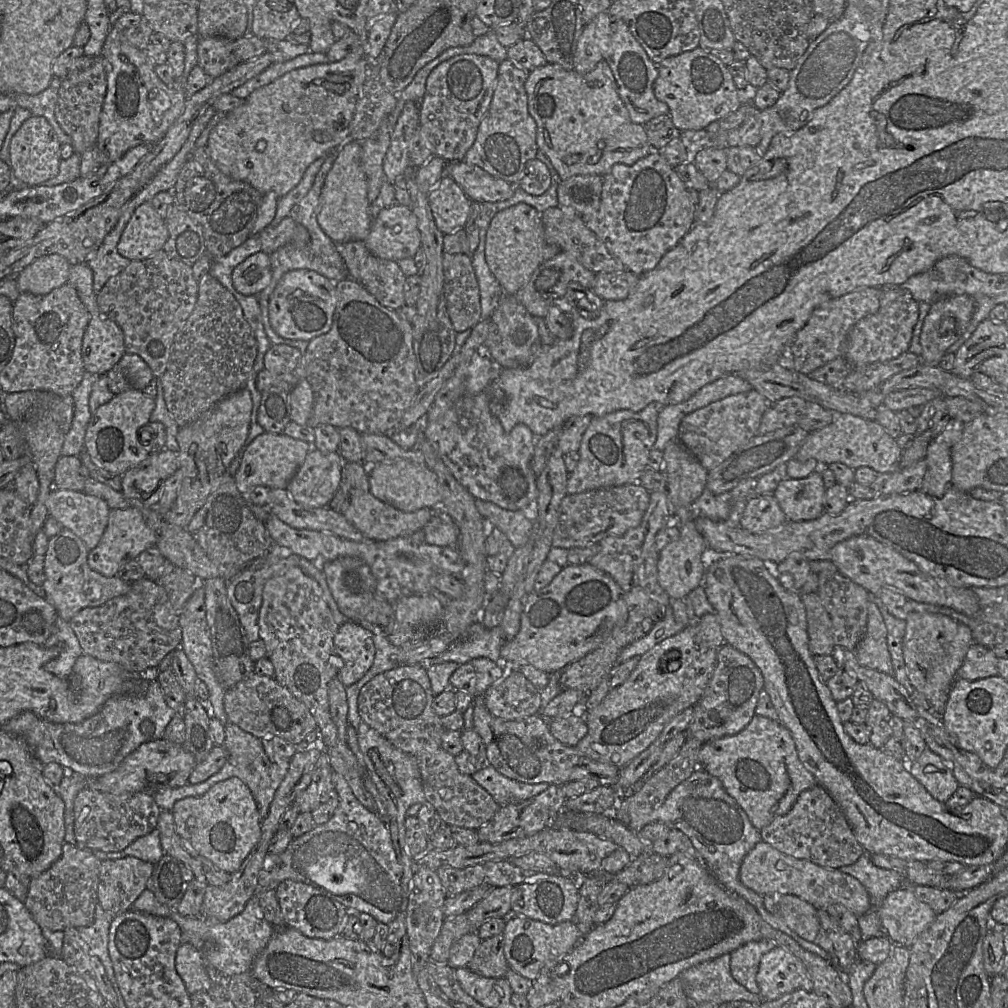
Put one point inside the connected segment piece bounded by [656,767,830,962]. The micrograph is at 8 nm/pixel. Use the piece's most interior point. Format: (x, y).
(719, 829)

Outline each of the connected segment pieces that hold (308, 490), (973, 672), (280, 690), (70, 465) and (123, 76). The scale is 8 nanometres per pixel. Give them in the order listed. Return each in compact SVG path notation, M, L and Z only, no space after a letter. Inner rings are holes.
M312 447L285 490L301 505L328 507L340 486L341 469L339 452L323 453Z
M972 644L964 662L956 674L956 679L977 681L998 675L998 658L991 649Z
M252 673L224 691L223 704L228 722L260 740L266 737L280 737L299 748L306 736L318 729L308 708L273 677Z
M60 456L55 464L53 488L83 491L89 477L88 469L78 456Z
M124 13L110 28L103 46L102 56L107 60L107 92L100 114L97 142L101 153L101 166L116 161L129 149L140 144L157 144L185 109L187 100L185 93L164 84L155 72L157 65L150 61L144 49L132 46L124 36L126 29L138 25L143 18L140 14Z

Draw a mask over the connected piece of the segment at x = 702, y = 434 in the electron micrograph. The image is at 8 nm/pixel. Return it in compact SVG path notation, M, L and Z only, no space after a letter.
M755 389L728 396L686 415L677 439L709 472L758 434L761 418L772 403Z

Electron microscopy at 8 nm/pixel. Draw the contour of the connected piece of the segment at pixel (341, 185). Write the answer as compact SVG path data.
M346 140L328 172L320 194L317 222L335 243L364 241L371 228L371 203L367 197L367 180L361 164L360 142Z

